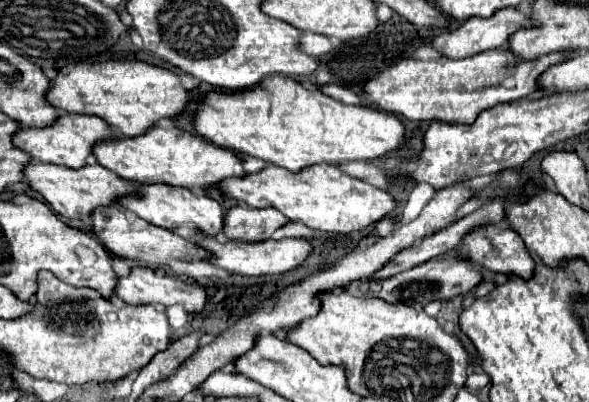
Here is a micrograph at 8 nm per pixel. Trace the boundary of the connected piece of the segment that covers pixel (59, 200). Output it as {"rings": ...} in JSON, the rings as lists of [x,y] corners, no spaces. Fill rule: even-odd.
{"rings":[[[30,161],[24,167],[24,179],[34,191],[38,191],[52,205],[52,209],[58,215],[68,219],[76,219],[78,215],[90,215],[98,205],[110,205],[118,197],[134,191],[132,185],[128,185],[124,179],[120,179],[106,167],[100,167],[98,163],[80,169],[70,169],[70,167],[58,167],[54,163],[50,165],[50,163]]]}

